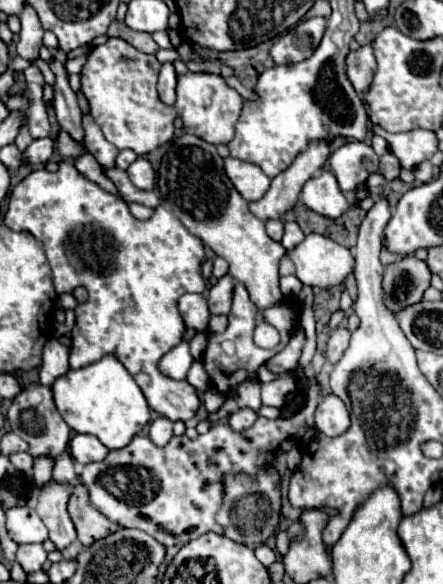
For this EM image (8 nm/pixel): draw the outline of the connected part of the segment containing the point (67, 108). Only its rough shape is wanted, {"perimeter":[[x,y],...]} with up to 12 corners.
{"perimeter":[[49,62],[55,74],[53,106],[57,122],[83,142],[81,110],[69,88],[65,64]]}

